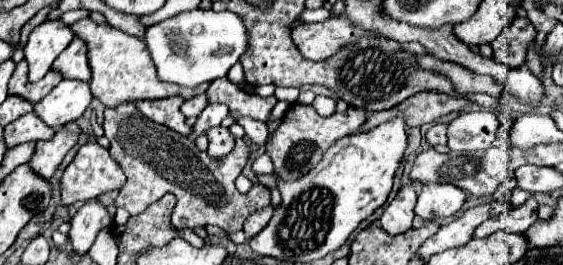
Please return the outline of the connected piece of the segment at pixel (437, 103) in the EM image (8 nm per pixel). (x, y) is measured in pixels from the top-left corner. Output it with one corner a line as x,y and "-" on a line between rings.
423,92
417,96
411,96
411,100
405,100
397,108
369,114
365,124
357,132
369,132
375,126
379,126
379,124
383,124
395,116
401,116
407,126
423,126
423,124
435,122
437,118
447,116
451,112
459,112
461,108
465,108
469,104
471,102
465,96
451,98
451,96
445,96
439,92

